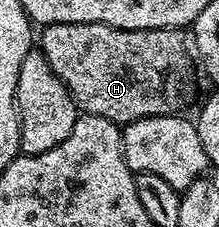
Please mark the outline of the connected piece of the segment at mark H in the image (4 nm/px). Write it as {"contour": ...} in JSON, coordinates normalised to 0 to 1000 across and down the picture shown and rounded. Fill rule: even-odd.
{"contour":[[[219,106],[192,141],[196,251],[306,388],[365,498],[498,520],[498,537],[557,555],[667,511],[753,511],[804,489],[799,454],[854,335],[854,229],[863,247],[831,137],[795,123],[553,132],[493,106]]]}

